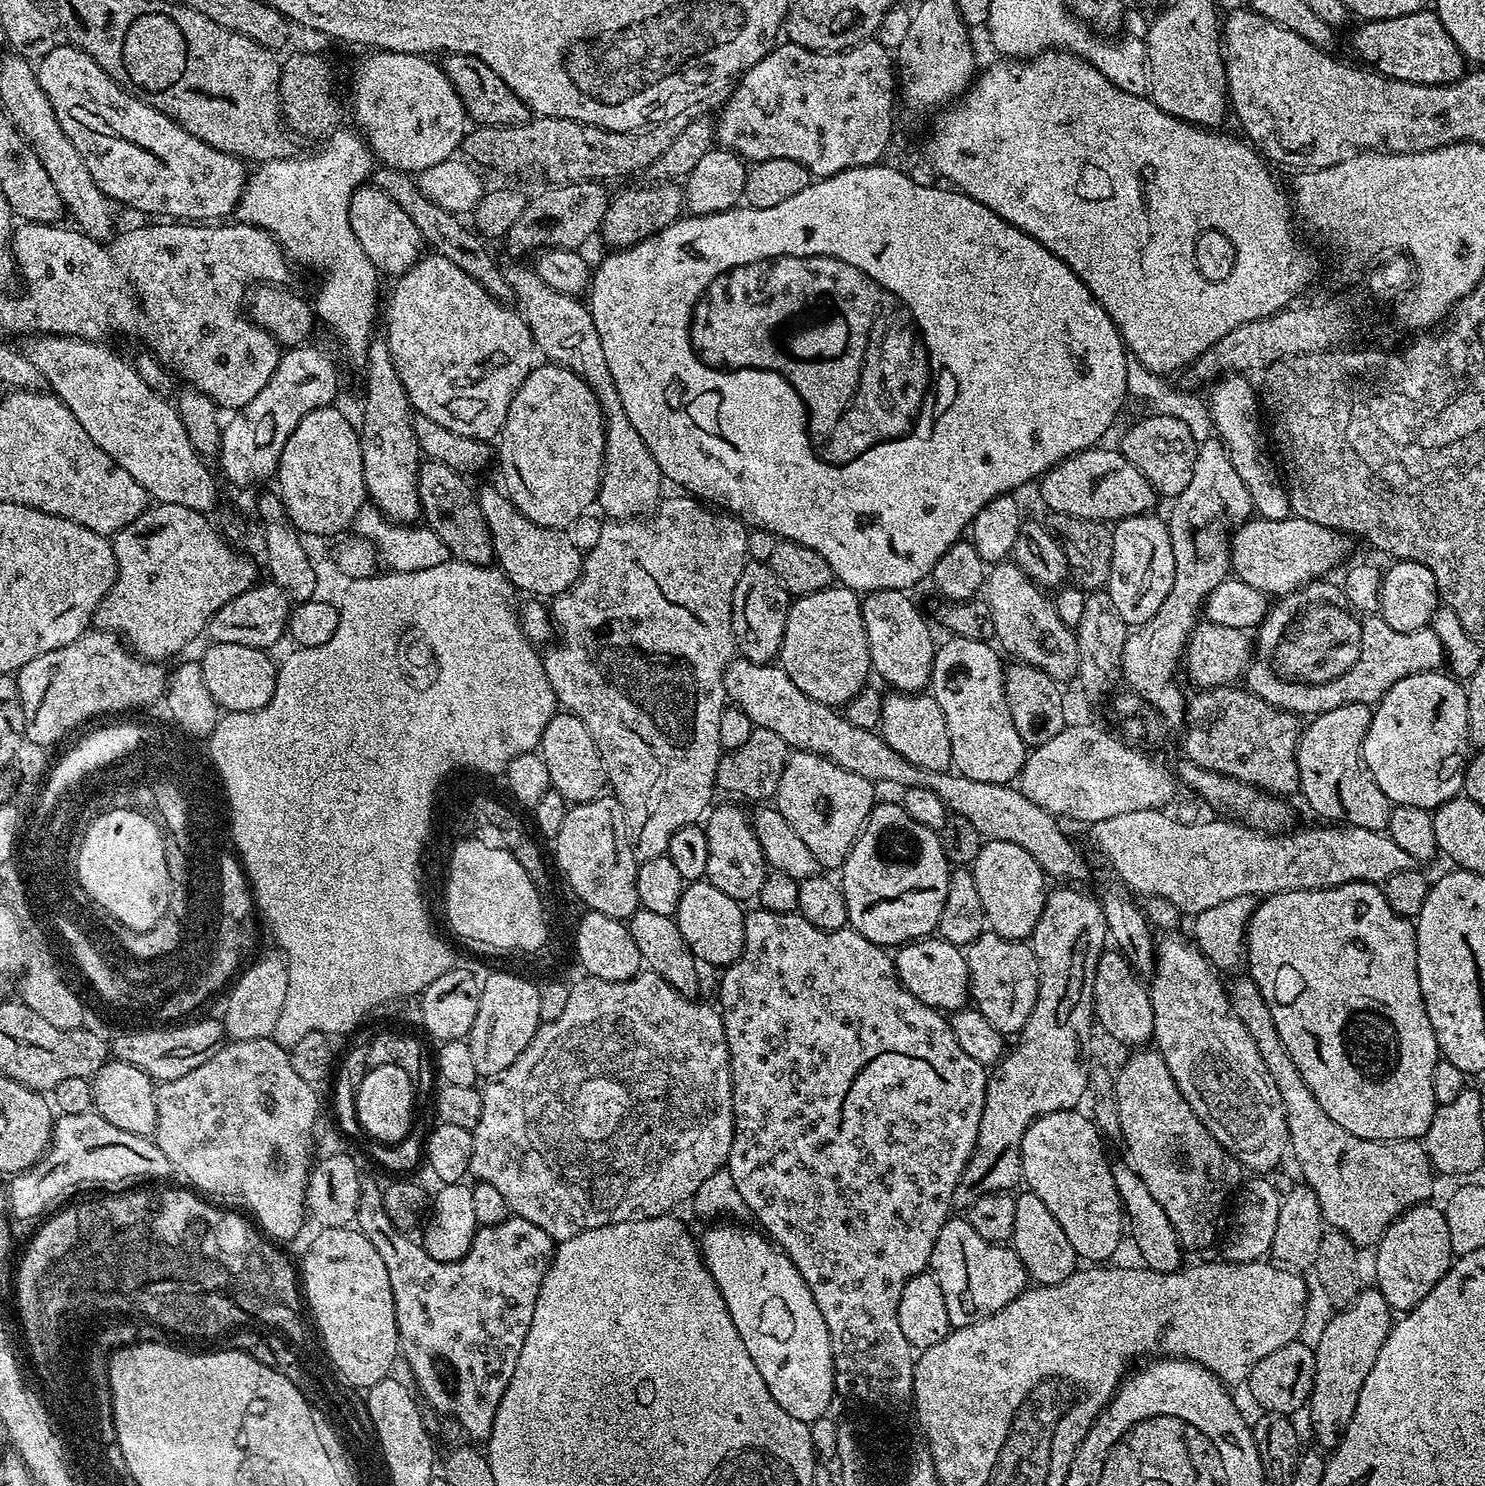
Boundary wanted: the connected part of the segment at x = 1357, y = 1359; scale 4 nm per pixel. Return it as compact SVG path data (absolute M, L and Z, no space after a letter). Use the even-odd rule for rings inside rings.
M1369 1286L1361 1289L1347 1307L1331 1315L1319 1338L1314 1341L1316 1373L1306 1413L1312 1423L1312 1432L1321 1445L1316 1444L1321 1449L1332 1450L1340 1443L1350 1418L1354 1418L1362 1382L1366 1382L1366 1374L1370 1374L1370 1366L1374 1366L1378 1350L1384 1348L1393 1323L1394 1313L1386 1298L1379 1288Z

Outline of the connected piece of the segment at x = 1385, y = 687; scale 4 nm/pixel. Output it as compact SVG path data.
M1327 579L1314 580L1288 596L1279 597L1269 607L1260 627L1254 632L1254 651L1242 680L1248 691L1267 704L1304 718L1319 716L1343 704L1375 706L1402 678L1419 672L1435 672L1445 663L1442 642L1429 626L1413 632L1394 630L1378 614L1358 612L1347 606L1343 587L1327 584Z

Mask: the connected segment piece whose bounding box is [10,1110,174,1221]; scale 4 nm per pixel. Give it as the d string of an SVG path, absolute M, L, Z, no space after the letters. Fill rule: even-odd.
M95 1110L86 1114L60 1114L52 1125L52 1138L44 1157L32 1168L11 1177L10 1216L13 1221L43 1217L59 1196L79 1184L120 1186L123 1180L160 1180L173 1172L172 1163L162 1154L155 1139L118 1130L118 1126L106 1122Z

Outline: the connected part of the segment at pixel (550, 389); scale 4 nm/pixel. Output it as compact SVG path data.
M540 362L533 367L531 374L526 378L526 382L522 382L522 386L518 386L518 390L510 402L510 410L506 410L506 422L502 426L498 437L499 444L498 464L500 460L500 476L504 479L504 484L502 483L503 491L506 493L509 502L526 518L530 518L532 524L546 526L547 528L568 530L571 529L571 524L591 504L593 507L597 503L600 494L600 479L602 478L602 470L604 469L604 415L602 414L602 406L598 402L594 390L590 390L587 382L580 378L578 374L570 371L569 368L564 368L560 364L553 364L551 362Z

